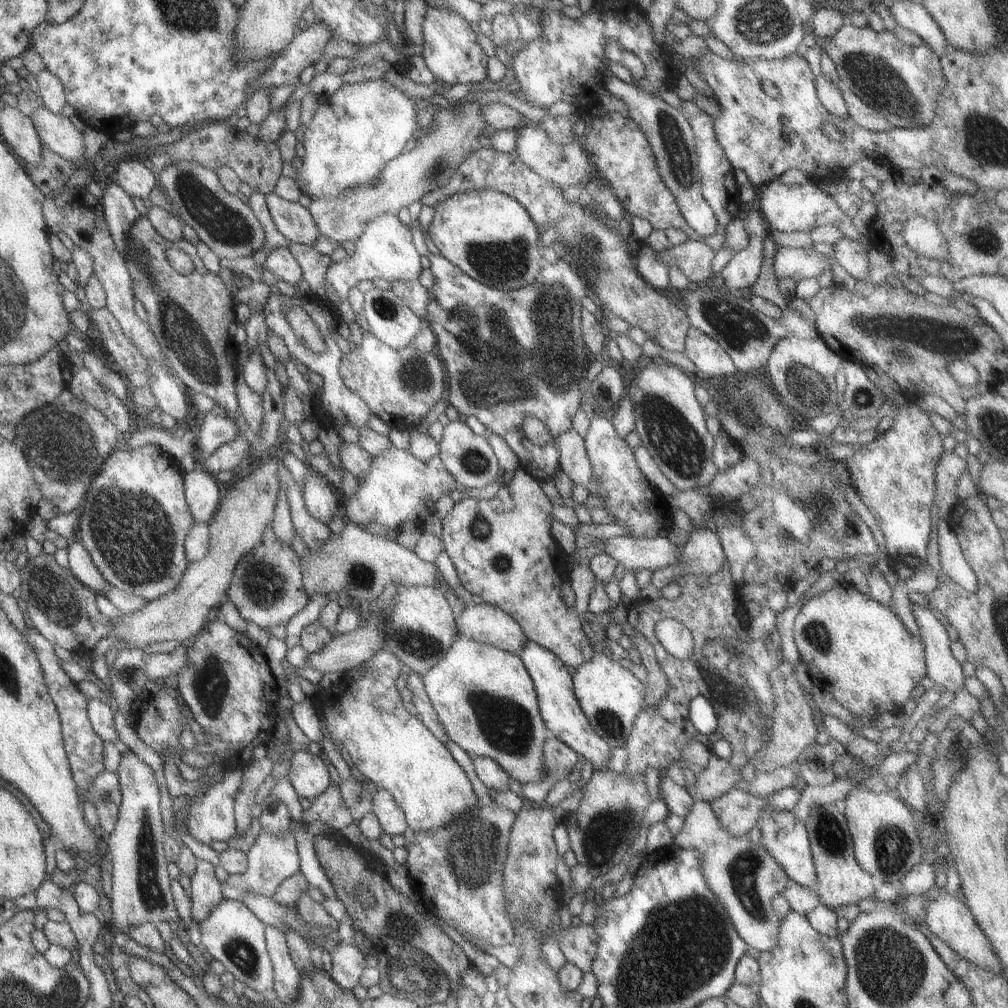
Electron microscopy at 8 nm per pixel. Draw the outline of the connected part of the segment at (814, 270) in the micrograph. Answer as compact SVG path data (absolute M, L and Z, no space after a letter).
M777 247L773 252L773 275L776 280L786 277L794 281L816 277L823 270L829 269L832 258L827 258L814 249Z

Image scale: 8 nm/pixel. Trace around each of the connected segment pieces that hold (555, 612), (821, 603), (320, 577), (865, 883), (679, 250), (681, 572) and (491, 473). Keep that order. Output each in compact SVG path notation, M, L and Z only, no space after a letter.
M521 468L514 472L509 484L501 484L493 498L476 500L465 496L459 504L454 504L443 520L440 520L441 543L453 564L457 579L470 595L479 596L481 602L505 612L521 628L526 640L555 654L564 666L573 666L575 669L591 660L598 646L587 640L588 634L582 631L581 620L575 610L572 606L563 604L559 596L562 579L555 572L549 550L554 542L550 534L551 504L533 476L529 476Z
M847 582L839 583L827 592L813 594L795 614L793 641L799 661L807 668L812 687L829 692L833 699L857 718L876 718L882 713L899 713L911 696L910 692L926 676L924 647L920 638L911 636L901 620L869 596L857 592Z
M354 523L343 525L336 534L329 532L329 538L323 540L317 548L307 549L307 553L299 557L307 600L311 600L311 596L315 594L328 596L329 593L343 593L355 603L360 600L371 602L388 584L436 587L440 579L445 581L434 563L417 558L412 550L403 548L396 542L394 536L377 536L371 534L366 527L359 527Z
M815 802L803 820L803 826L815 870L813 891L817 894L819 905L835 910L845 904L858 904L861 900L872 898L878 883L855 862L852 841L840 805Z
M687 239L685 242L681 242L678 246L672 246L667 248L663 253L655 251L655 256L659 260L664 260L669 267L676 266L683 275L688 279L689 285L706 283L712 277L711 274L711 261L715 256L715 252L705 246L699 241Z
M702 527L688 532L687 542L680 548L680 558L651 574L651 586L660 590L674 582L676 576L715 574L726 563L716 532Z
M462 419L449 422L443 427L436 456L441 460L443 468L455 478L455 483L459 489L485 488L485 486L500 478L497 460L485 436L473 434Z

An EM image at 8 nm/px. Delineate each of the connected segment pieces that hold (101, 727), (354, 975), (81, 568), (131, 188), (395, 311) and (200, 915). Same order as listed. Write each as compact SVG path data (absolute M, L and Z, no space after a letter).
M85 698L85 713L93 733L103 742L118 742L114 730L114 707L109 706L103 699Z
M341 941L331 950L331 970L328 976L343 990L351 991L358 984L364 964L364 955L351 941Z
M69 541L65 551L70 574L93 593L101 595L103 588L107 588L108 585L91 563L87 550L80 543Z
M123 158L122 161L117 162L117 166L113 170L113 182L130 198L148 197L155 186L153 174L137 160Z
M375 287L363 293L361 314L370 334L393 349L410 345L421 326L420 319L393 292Z
M200 859L195 862L190 881L190 916L196 923L199 923L203 918L207 918L207 912L211 912L211 908L215 908L221 902L220 883L215 878L214 866Z

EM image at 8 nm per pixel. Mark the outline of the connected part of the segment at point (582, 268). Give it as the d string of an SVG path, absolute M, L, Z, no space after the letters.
M478 146L463 158L441 188L423 194L419 202L431 207L439 200L455 195L455 192L473 188L490 189L515 200L527 212L540 234L555 228L558 234L553 246L560 252L559 257L587 282L587 290L599 311L607 310L630 327L643 330L649 340L667 351L683 352L684 338L690 325L682 308L666 292L655 290L643 282L627 249L627 238L609 230L593 210L575 199L574 193L529 170L513 151L503 153Z

